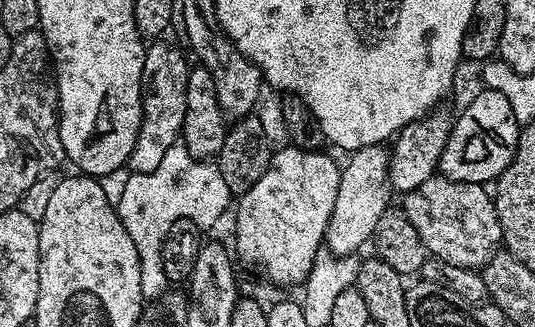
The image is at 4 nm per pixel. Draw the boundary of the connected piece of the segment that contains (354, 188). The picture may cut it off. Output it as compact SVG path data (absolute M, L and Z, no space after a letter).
M372 144L358 148L348 157L349 161L344 161L339 178L339 194L335 197L335 210L331 210L331 222L325 231L328 251L334 256L360 253L360 248L372 241L379 218L383 218L386 208L391 204L390 155L388 147Z

